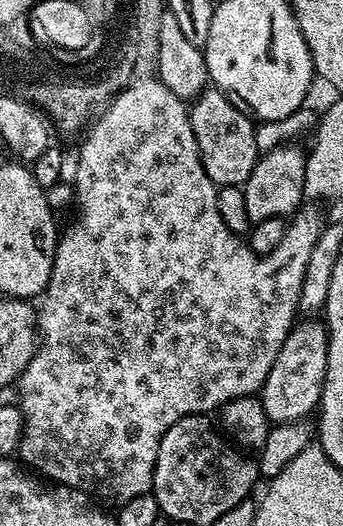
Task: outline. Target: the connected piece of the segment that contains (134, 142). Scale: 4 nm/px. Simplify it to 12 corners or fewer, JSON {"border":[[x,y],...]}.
{"border":[[189,105],[87,129],[19,459],[113,506],[256,396],[319,207],[260,256]]}

